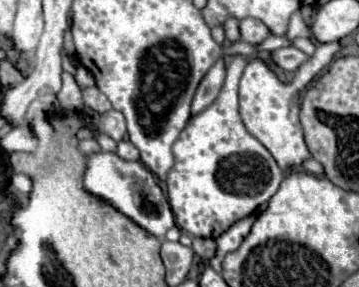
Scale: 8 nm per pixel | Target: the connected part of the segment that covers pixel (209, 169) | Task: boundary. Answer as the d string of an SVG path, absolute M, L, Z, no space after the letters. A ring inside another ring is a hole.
M245 57L231 59L219 97L189 119L173 145L175 165L167 175L167 195L177 225L193 237L219 237L233 223L265 205L285 177L273 155L241 121L237 91L245 63Z

